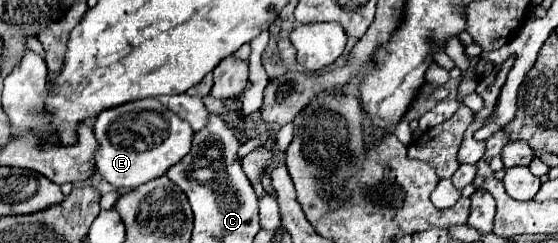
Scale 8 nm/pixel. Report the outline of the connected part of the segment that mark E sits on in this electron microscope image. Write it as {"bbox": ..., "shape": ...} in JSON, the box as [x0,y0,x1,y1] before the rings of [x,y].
{"bbox":[94,99,192,189],"shape":[[[140,99],[114,109],[106,109],[98,115],[94,135],[98,137],[96,169],[116,189],[136,189],[154,177],[166,173],[168,167],[178,163],[192,143],[192,127],[176,117],[156,99]]]}

